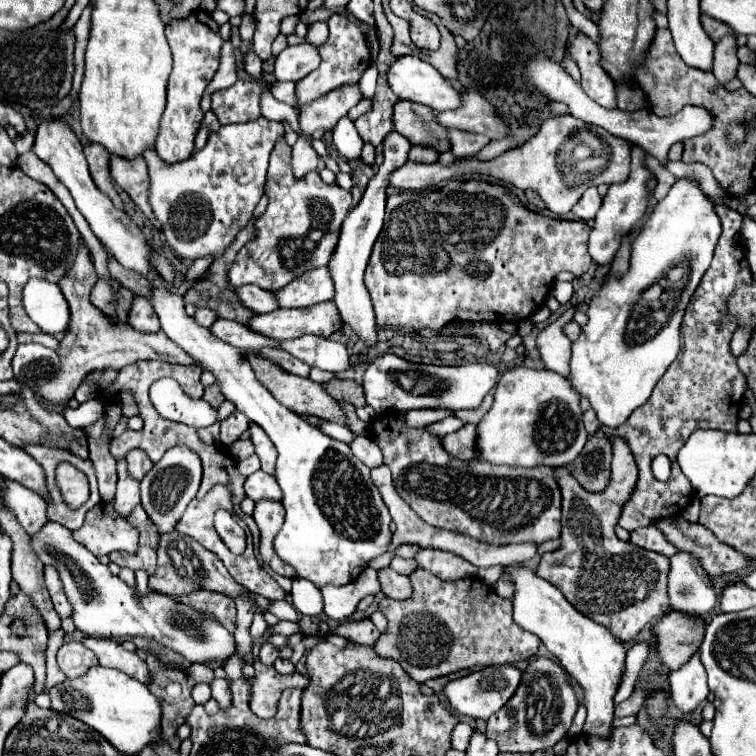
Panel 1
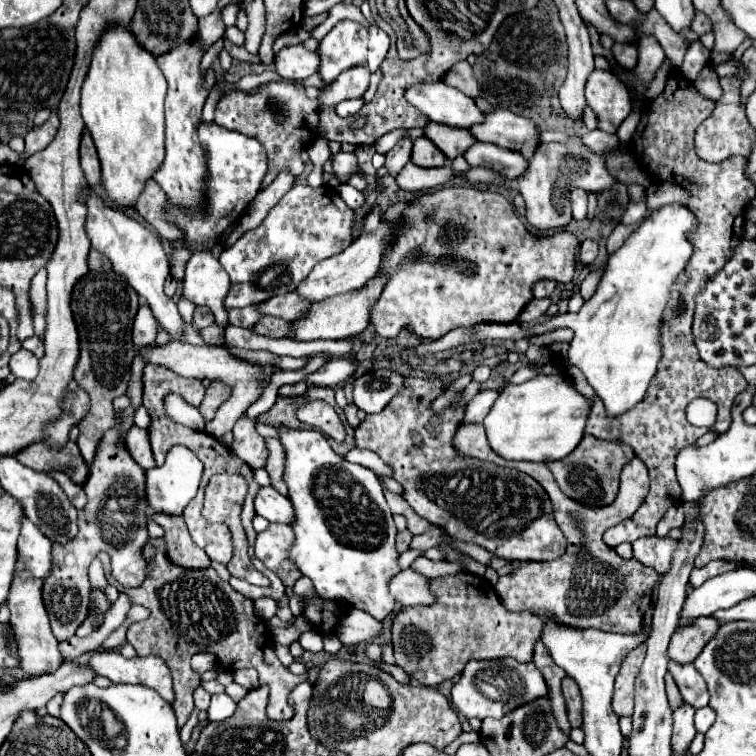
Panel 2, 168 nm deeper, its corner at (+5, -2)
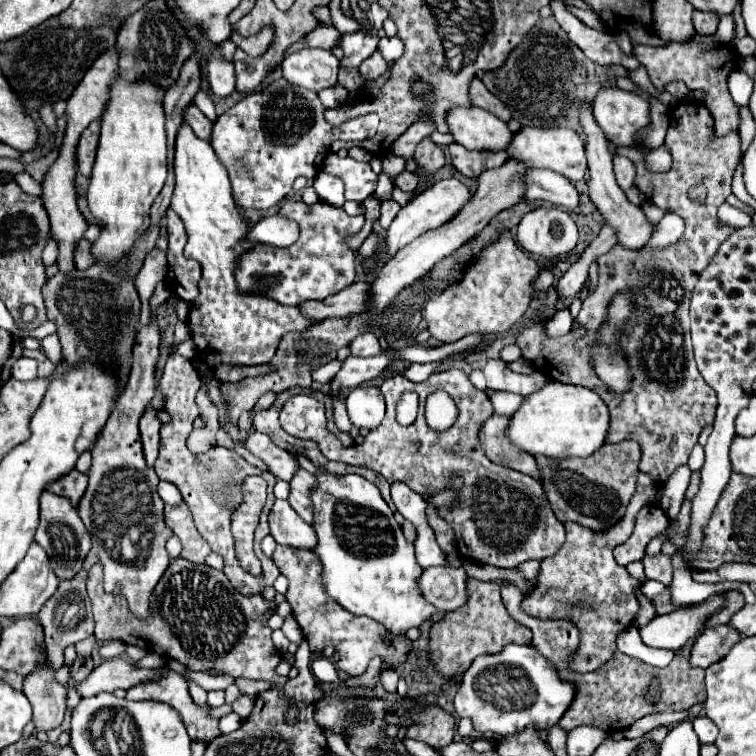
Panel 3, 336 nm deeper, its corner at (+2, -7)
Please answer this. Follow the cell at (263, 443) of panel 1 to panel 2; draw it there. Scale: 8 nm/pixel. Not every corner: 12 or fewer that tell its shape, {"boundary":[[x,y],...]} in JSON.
{"boundary":[[268,438],[270,452],[266,470],[272,486],[288,496],[284,482],[284,446]]}

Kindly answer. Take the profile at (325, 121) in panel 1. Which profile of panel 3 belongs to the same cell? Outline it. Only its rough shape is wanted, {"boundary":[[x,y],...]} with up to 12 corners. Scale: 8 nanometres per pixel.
{"boundary":[[379,53],[365,59],[359,73],[365,81],[375,81],[387,71]]}

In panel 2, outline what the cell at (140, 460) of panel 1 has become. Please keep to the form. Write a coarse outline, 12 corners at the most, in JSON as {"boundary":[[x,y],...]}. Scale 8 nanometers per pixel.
{"boundary":[[132,426],[128,452],[144,470],[154,466],[148,430]]}

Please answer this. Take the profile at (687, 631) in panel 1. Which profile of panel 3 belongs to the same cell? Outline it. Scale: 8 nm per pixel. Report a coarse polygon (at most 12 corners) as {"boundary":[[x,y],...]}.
{"boundary":[[731,625],[707,627],[693,643],[691,667],[707,669],[739,639]]}

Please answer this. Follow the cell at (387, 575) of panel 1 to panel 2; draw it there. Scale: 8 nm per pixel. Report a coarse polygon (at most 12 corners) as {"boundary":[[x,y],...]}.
{"boundary":[[414,568],[390,582],[390,592],[404,606],[430,606],[430,578]]}

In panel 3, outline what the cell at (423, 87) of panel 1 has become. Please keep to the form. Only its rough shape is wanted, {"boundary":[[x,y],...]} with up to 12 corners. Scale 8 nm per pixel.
{"boundary":[[453,107],[445,121],[467,149],[503,151],[507,123],[479,107]]}

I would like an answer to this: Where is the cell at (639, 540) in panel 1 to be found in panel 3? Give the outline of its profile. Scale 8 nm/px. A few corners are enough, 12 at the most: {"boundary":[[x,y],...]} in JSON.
{"boundary":[[665,553],[641,559],[647,579],[665,585],[673,579],[671,557]]}

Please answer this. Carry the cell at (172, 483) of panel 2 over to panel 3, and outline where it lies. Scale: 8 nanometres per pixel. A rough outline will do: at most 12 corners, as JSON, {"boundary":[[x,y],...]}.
{"boundary":[[159,481],[157,491],[167,505],[183,503],[175,483]]}

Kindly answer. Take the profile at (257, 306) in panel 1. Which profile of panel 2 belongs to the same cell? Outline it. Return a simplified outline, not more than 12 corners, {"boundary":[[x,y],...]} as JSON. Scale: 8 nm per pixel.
{"boundary":[[300,294],[258,304],[262,314],[294,322],[308,310]]}

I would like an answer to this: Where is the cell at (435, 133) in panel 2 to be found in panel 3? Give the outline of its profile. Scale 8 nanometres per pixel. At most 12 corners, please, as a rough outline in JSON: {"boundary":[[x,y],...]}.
{"boundary":[[449,143],[453,167],[465,177],[479,177],[501,167],[505,151],[469,151]]}

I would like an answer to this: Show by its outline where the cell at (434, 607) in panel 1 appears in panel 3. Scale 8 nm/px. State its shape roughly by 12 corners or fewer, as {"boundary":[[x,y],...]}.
{"boundary":[[467,579],[467,601],[435,621],[429,663],[455,679],[481,655],[527,645],[499,585]]}

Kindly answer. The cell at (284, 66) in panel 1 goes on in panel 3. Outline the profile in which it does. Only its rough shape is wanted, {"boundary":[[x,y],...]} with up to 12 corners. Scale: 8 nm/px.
{"boundary":[[325,49],[285,57],[289,83],[321,91],[337,83],[339,61]]}

